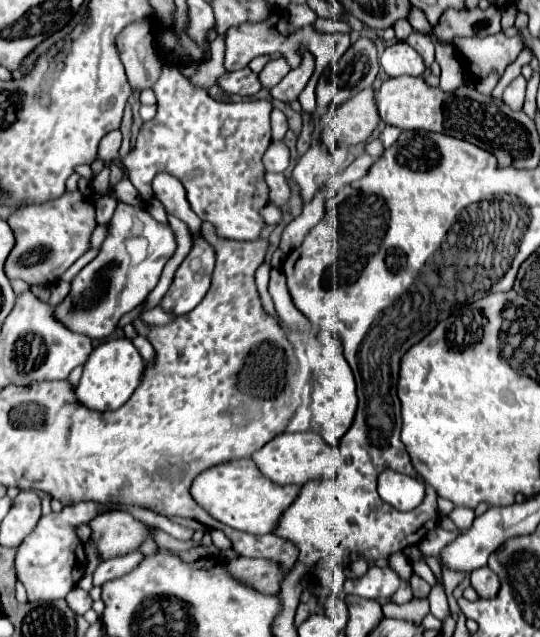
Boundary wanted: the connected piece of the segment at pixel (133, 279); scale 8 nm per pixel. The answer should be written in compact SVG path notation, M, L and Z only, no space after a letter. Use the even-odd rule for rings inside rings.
M120 203L110 221L110 233L102 243L100 255L94 261L90 261L72 279L70 293L54 309L56 319L70 331L82 333L92 339L104 339L104 337L112 335L118 327L120 317L126 315L128 311L132 311L134 307L138 307L142 301L146 301L150 291L156 287L162 267L172 257L174 247L176 247L176 241L174 241L170 225L160 225L140 207ZM132 235L142 235L150 243L148 257L138 265L130 263L130 255L124 247L124 241Z

